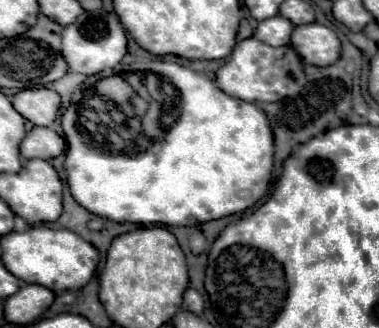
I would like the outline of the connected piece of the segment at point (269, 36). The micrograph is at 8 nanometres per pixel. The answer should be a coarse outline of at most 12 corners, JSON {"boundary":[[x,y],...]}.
{"boundary":[[281,16],[259,22],[253,36],[287,46],[293,24]]}

